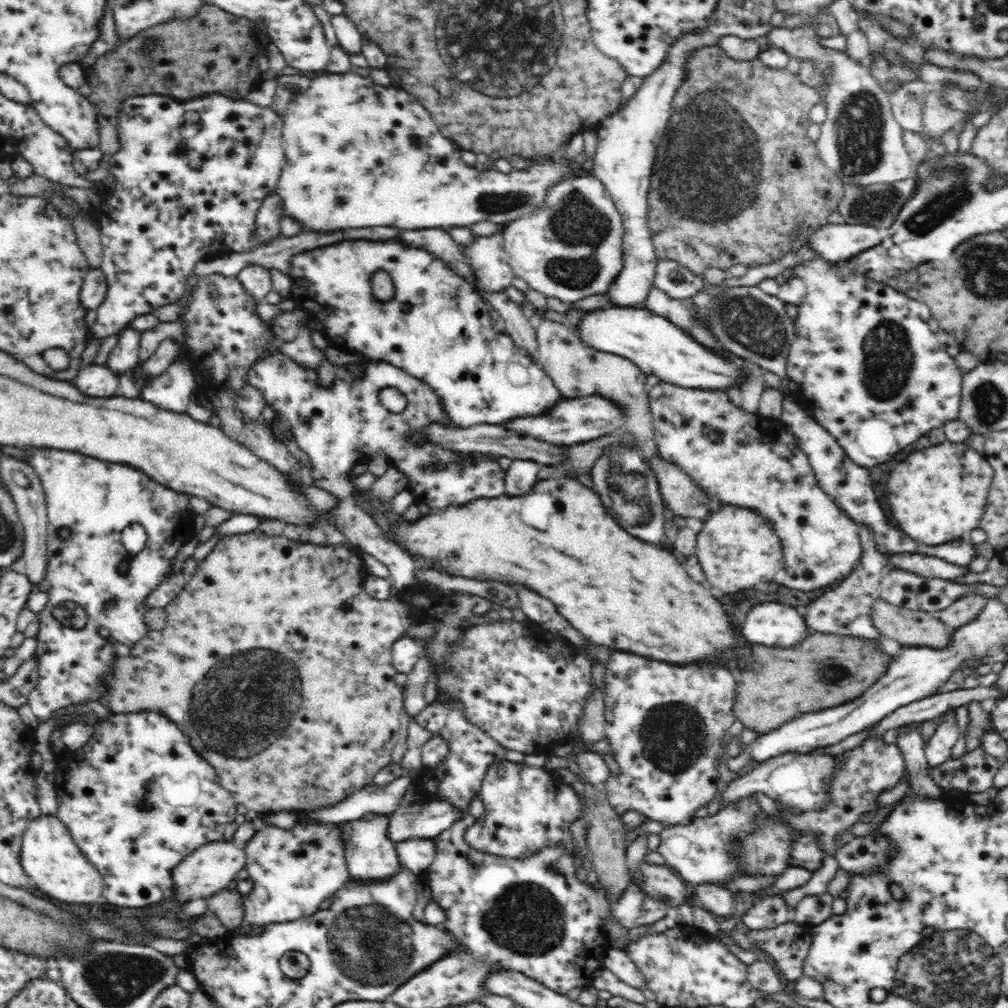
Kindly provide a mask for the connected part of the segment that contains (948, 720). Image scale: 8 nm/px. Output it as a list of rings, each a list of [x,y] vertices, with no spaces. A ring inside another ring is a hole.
[[[955,711],[947,712],[944,721],[936,725],[932,738],[925,742],[925,756],[928,766],[940,766],[951,758],[951,752],[960,738],[960,729],[955,718]]]

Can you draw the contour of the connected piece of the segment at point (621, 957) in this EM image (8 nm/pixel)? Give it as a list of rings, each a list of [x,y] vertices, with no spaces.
[[[610,947],[603,958],[602,965],[609,969],[618,979],[628,985],[641,989],[646,987],[646,980],[642,971],[633,960],[626,954],[625,950]]]

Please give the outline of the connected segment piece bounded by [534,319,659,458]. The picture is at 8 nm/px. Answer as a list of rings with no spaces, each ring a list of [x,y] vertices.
[[[542,319],[536,325],[537,352],[534,361],[554,381],[564,399],[600,395],[618,405],[624,413],[624,429],[634,437],[644,458],[659,454],[653,441],[650,396],[645,390],[646,374],[629,359],[588,348],[576,332],[564,324]]]

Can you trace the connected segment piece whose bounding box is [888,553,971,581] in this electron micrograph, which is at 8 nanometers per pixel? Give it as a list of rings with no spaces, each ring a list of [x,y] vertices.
[[[888,554],[888,562],[896,568],[913,572],[924,578],[940,578],[952,581],[958,576],[966,576],[971,570],[967,566],[958,566],[948,561],[924,554]]]

